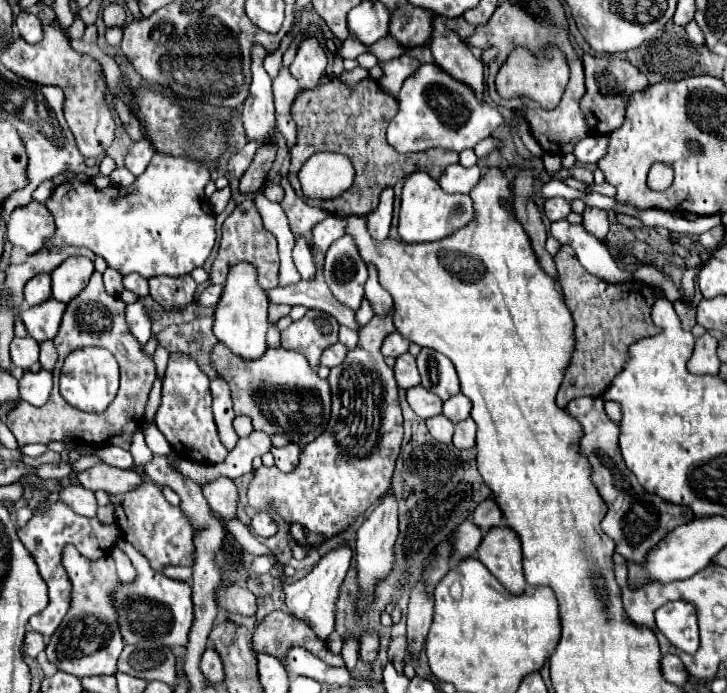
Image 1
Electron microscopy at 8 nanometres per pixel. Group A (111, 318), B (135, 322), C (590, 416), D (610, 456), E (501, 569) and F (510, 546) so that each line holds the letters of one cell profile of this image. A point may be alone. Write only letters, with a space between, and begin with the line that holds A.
A
B
C D
E F

